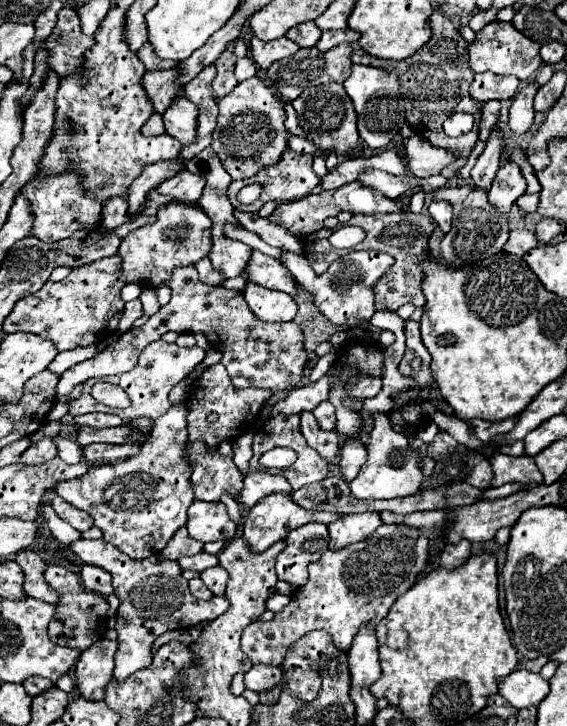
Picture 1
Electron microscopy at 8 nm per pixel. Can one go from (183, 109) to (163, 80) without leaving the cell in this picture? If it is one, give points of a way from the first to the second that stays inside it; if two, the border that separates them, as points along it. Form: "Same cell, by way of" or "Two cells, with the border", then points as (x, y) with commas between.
Two cells, with the border (162, 116), (162, 114), (165, 113), (165, 111), (169, 109), (169, 107), (179, 97), (184, 96)

